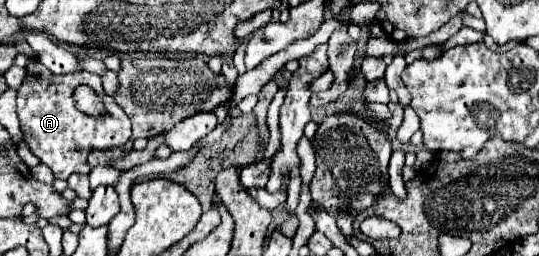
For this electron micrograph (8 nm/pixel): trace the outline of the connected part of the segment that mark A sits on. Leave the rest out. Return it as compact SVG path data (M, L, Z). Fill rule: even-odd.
M31 57L27 65L27 77L17 93L17 113L21 121L23 141L29 145L33 155L53 171L57 179L67 179L71 173L89 173L87 155L91 149L123 145L131 137L131 121L123 109L119 109L113 97L103 91L101 75L97 73L77 71L69 75L53 75L35 57ZM79 85L87 85L99 93L101 101L105 103L105 115L85 115L75 107L73 93Z

